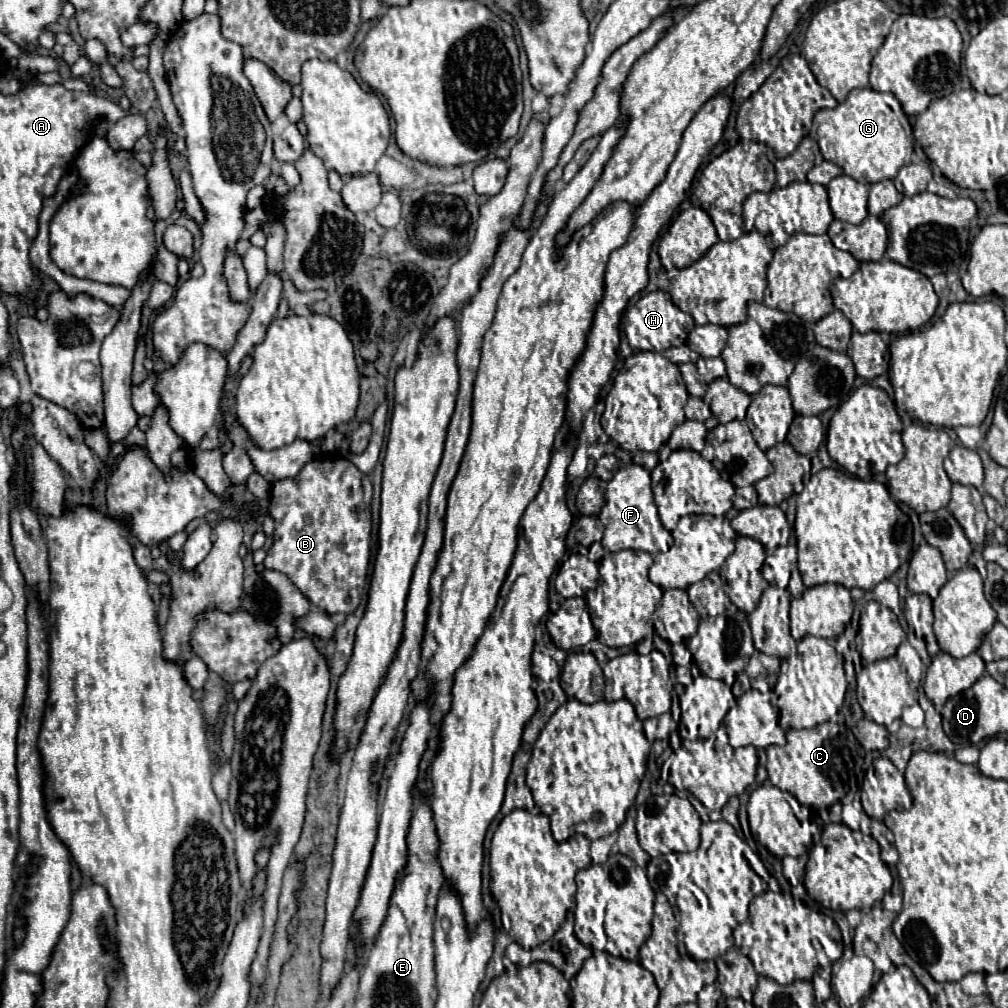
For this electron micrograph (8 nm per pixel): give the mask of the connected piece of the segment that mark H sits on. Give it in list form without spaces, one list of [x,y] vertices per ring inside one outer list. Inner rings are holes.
[[[653,291],[643,295],[633,307],[626,311],[625,335],[629,345],[637,351],[665,351],[669,347],[683,345],[689,331],[695,327],[695,321],[689,313],[683,313],[677,305],[673,305],[671,295],[665,291]]]

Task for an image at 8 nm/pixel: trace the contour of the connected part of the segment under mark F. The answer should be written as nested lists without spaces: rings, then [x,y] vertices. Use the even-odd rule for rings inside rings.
[[[627,465],[615,473],[607,483],[605,505],[599,513],[601,523],[605,525],[605,535],[601,544],[609,551],[647,551],[647,553],[667,552],[672,544],[671,532],[666,530],[659,518],[657,507],[653,503],[651,477],[649,471],[641,465]]]

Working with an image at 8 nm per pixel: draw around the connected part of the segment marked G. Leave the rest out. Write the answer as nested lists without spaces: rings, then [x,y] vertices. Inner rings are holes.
[[[869,87],[853,89],[835,109],[817,111],[815,123],[823,159],[839,165],[845,175],[859,179],[859,183],[871,185],[883,179],[895,179],[897,171],[911,163],[912,126],[892,93],[873,91]]]

